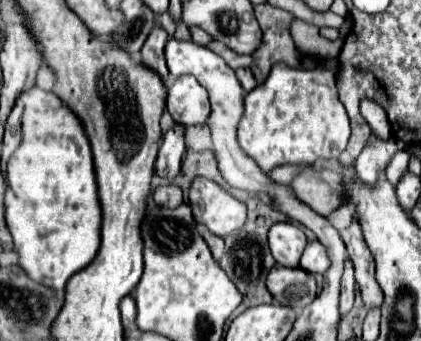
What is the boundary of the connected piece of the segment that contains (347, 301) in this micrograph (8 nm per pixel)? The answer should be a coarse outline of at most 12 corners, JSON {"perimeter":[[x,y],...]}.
{"perimeter":[[345,262],[341,280],[341,314],[353,308],[353,264]]}

